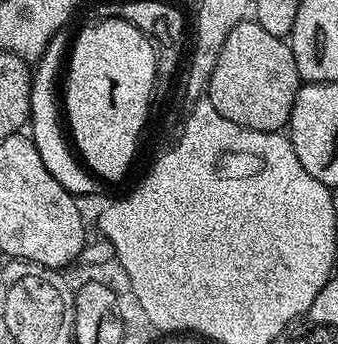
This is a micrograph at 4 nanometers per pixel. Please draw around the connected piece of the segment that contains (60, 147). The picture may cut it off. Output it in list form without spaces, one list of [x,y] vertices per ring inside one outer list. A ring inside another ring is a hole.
[[[66,31],[56,32],[46,50],[32,67],[31,110],[29,135],[35,142],[35,148],[43,166],[47,167],[51,176],[69,193],[78,198],[84,198],[96,192],[99,182],[88,169],[85,169],[76,158],[72,150],[61,115],[61,102],[59,99],[59,79],[71,38]]]

